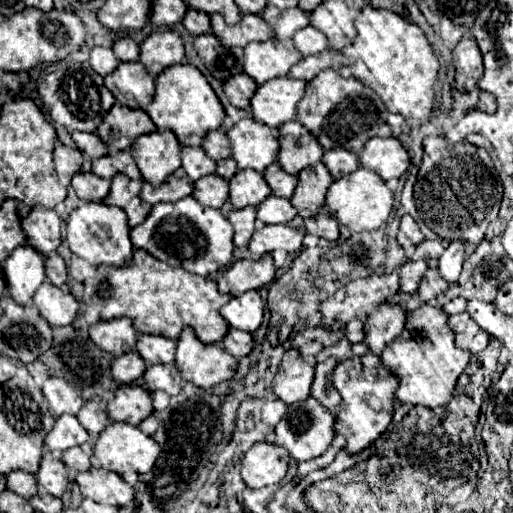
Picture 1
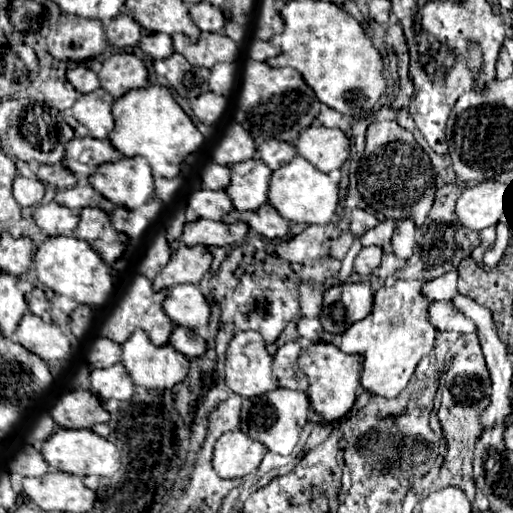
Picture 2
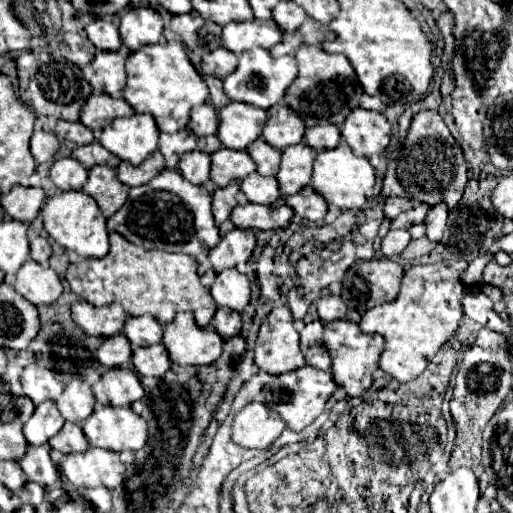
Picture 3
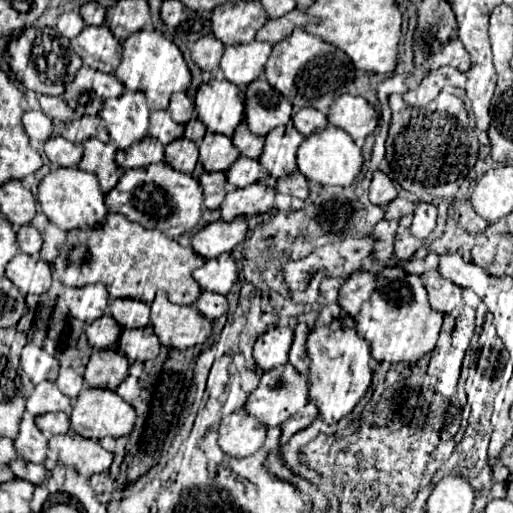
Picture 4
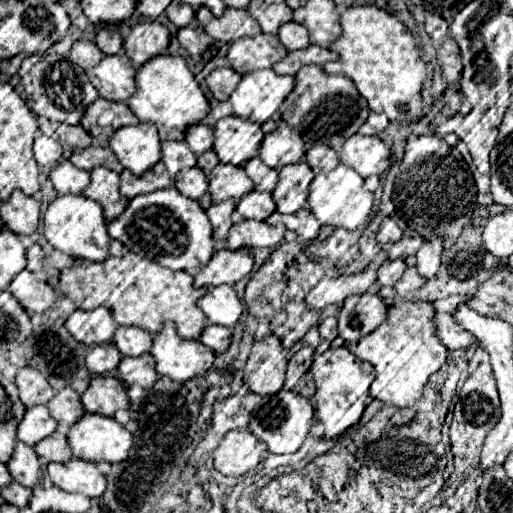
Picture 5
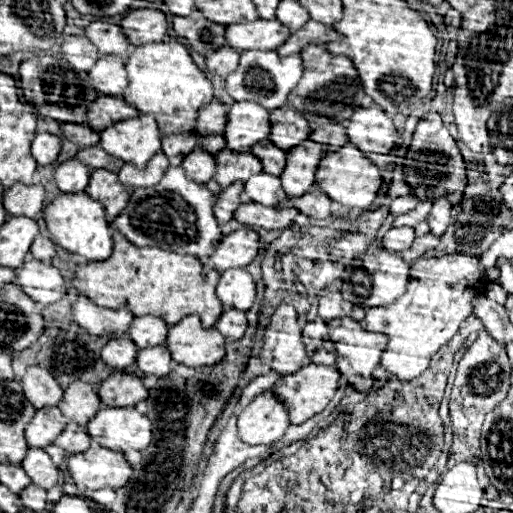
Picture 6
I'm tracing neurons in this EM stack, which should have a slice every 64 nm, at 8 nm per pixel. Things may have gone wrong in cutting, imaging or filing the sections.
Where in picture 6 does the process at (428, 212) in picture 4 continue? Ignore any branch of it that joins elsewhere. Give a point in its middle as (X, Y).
(439, 218)

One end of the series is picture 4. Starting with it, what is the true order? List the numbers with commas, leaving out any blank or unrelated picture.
4, 1, 5, 2, 3, 6

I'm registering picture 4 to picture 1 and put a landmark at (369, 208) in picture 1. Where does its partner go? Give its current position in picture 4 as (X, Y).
(343, 167)

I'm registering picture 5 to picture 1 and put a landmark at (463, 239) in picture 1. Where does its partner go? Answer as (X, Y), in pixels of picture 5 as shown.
(438, 238)

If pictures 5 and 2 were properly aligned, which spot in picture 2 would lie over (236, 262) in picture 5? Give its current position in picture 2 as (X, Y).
(190, 261)

